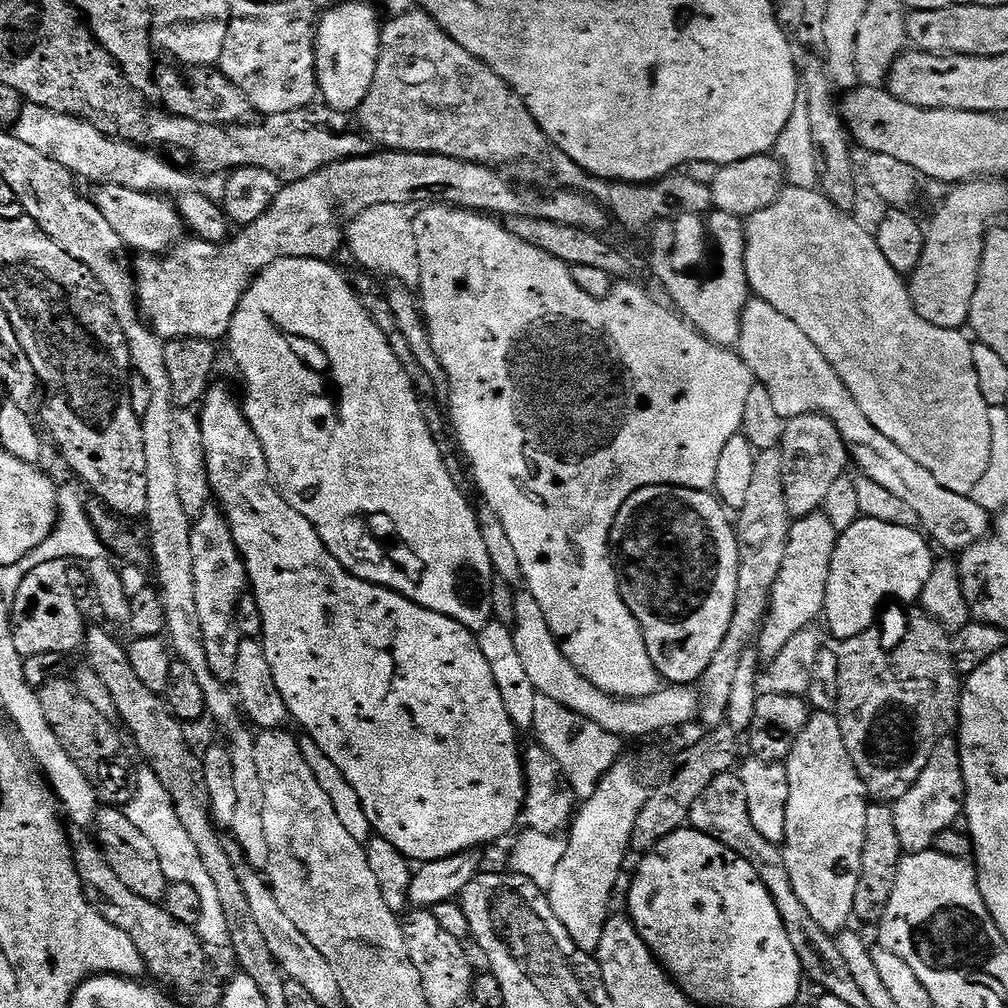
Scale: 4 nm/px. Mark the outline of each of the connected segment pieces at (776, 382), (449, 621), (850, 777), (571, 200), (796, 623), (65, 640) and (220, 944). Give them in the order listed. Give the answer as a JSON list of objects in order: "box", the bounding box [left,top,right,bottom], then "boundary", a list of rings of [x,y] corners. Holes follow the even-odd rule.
[{"box":[738,298,989,554],"boundary":[[[752,298],[744,307],[738,355],[752,371],[753,381],[761,384],[766,394],[770,394],[774,410],[778,410],[785,422],[799,416],[830,418],[830,422],[838,426],[838,434],[848,448],[851,463],[857,464],[861,468],[859,471],[878,482],[878,486],[890,490],[890,494],[909,504],[914,514],[918,514],[920,528],[948,551],[945,553],[959,554],[965,548],[981,543],[989,535],[989,512],[978,506],[972,496],[946,490],[946,486],[941,486],[930,470],[918,466],[910,454],[898,450],[898,446],[894,446],[882,430],[876,429],[874,422],[862,414],[862,406],[854,402],[850,390],[846,390],[830,362],[822,358],[822,350],[818,350],[818,346],[814,346],[814,342],[810,342],[810,338],[806,338],[806,334],[802,334],[790,318],[786,318],[786,314],[778,314],[770,302]]]},{"box":[198,387,524,862],"boundary":[[[209,387],[204,393],[204,399],[198,408],[198,417],[202,430],[202,441],[205,447],[205,462],[208,467],[209,482],[213,493],[236,492],[228,496],[222,503],[233,529],[238,530],[241,541],[249,540],[252,544],[240,544],[240,557],[244,559],[244,568],[248,571],[248,583],[256,597],[257,606],[261,608],[261,618],[264,623],[262,643],[266,650],[266,658],[270,662],[270,670],[274,674],[274,682],[278,682],[278,694],[288,707],[289,717],[304,727],[303,731],[322,751],[346,774],[346,782],[354,786],[358,798],[362,802],[362,810],[366,810],[366,818],[370,818],[370,826],[375,835],[382,837],[390,846],[394,846],[403,856],[412,862],[427,862],[457,856],[463,852],[483,849],[483,844],[492,844],[503,836],[511,837],[517,831],[524,811],[524,762],[522,759],[522,744],[516,741],[518,729],[513,724],[506,706],[502,702],[502,694],[498,694],[498,686],[494,682],[494,674],[490,674],[490,662],[482,658],[480,641],[469,628],[464,628],[457,620],[431,612],[422,608],[412,600],[381,588],[378,584],[370,584],[356,579],[352,573],[338,563],[330,554],[330,550],[322,542],[315,526],[298,510],[280,499],[273,491],[272,475],[266,462],[266,454],[262,450],[262,442],[258,434],[250,426],[248,417],[244,414],[241,401],[236,400],[224,388]],[[248,492],[268,492],[265,496],[251,496]]]},{"box":[782,711,870,938],"boundary":[[[813,711],[786,761],[790,798],[786,802],[786,838],[782,845],[794,894],[810,918],[836,938],[853,923],[854,894],[862,874],[866,814],[870,797],[846,750],[839,719],[831,712]]]},{"box":[134,150,606,342],"boundary":[[[387,150],[373,151],[371,156],[359,156],[358,158],[350,158],[349,160],[339,160],[334,162],[330,166],[326,166],[322,170],[318,170],[314,174],[310,174],[310,178],[302,178],[298,182],[293,184],[284,184],[280,189],[278,198],[274,198],[274,202],[270,206],[270,210],[266,210],[266,214],[262,214],[262,218],[258,218],[258,222],[253,224],[245,224],[239,229],[240,232],[233,235],[231,238],[224,241],[223,244],[211,244],[205,240],[199,238],[184,238],[175,248],[171,249],[167,254],[144,254],[139,257],[140,260],[137,264],[134,264],[134,279],[136,282],[136,294],[138,297],[138,307],[140,309],[140,315],[150,325],[153,332],[157,336],[163,338],[165,341],[169,340],[183,340],[185,338],[189,340],[210,340],[213,342],[220,342],[225,339],[232,325],[232,319],[234,314],[238,310],[240,305],[240,299],[244,297],[244,292],[251,286],[253,280],[260,275],[261,272],[265,272],[271,264],[278,262],[279,260],[285,260],[286,258],[310,258],[311,260],[327,260],[333,259],[332,255],[336,251],[341,251],[342,245],[346,240],[346,229],[350,221],[362,214],[366,210],[370,210],[374,206],[382,206],[383,204],[398,204],[401,206],[413,206],[412,204],[420,204],[416,206],[451,206],[456,210],[463,210],[465,212],[472,212],[475,214],[491,214],[496,218],[507,218],[510,216],[525,216],[526,218],[536,218],[539,220],[549,220],[550,222],[556,222],[562,226],[572,226],[574,228],[584,228],[587,232],[599,233],[600,227],[604,224],[604,216],[606,220],[606,212],[603,207],[595,199],[589,198],[587,195],[583,195],[579,192],[555,190],[549,196],[539,196],[531,187],[520,186],[517,187],[513,181],[504,179],[500,175],[499,171],[492,168],[486,168],[481,164],[474,164],[472,162],[466,162],[465,160],[455,160],[454,158],[446,158],[442,154],[418,154],[417,152],[390,152]]]},{"box":[758,511,838,662],"boundary":[[[823,511],[812,512],[799,517],[793,523],[788,541],[786,555],[782,557],[782,570],[772,587],[772,596],[768,600],[768,614],[764,617],[758,634],[758,656],[761,661],[771,662],[782,654],[782,649],[798,630],[811,628],[824,614],[826,586],[830,582],[830,566],[834,558],[838,533],[834,522],[824,516]]]},{"box":[10,561,86,657],"boundary":[[[69,561],[46,562],[26,574],[10,602],[14,648],[22,657],[34,654],[71,654],[86,638],[86,623],[70,586]]]},{"box":[126,766,230,949],"boundary":[[[147,766],[141,768],[141,772],[139,769],[134,776],[132,801],[126,805],[130,822],[134,822],[134,826],[138,826],[142,834],[146,834],[150,846],[154,846],[154,851],[158,853],[158,862],[162,862],[162,870],[169,882],[173,884],[186,882],[199,895],[202,914],[195,929],[200,941],[209,949],[227,949],[230,945],[230,929],[226,927],[226,914],[222,914],[214,882],[210,882],[210,874],[207,873],[206,866],[202,866],[202,858],[198,856],[198,849],[194,846],[193,839],[190,838],[190,834],[186,834],[182,822],[178,822],[178,814],[174,810],[170,794],[166,794],[166,786],[162,786],[162,782],[154,775],[151,768]]]}]

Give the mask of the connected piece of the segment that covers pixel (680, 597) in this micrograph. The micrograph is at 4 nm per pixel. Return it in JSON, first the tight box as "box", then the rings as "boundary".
{"box":[611,484,740,686],"boundary":[[[655,484],[639,488],[618,510],[618,518],[612,527],[611,549],[614,553],[614,563],[618,569],[618,579],[620,582],[620,597],[626,602],[626,606],[634,614],[634,618],[639,622],[640,629],[644,632],[646,650],[654,662],[657,673],[669,685],[672,686],[692,686],[703,669],[707,668],[708,662],[714,658],[716,646],[722,644],[722,638],[726,638],[726,630],[730,630],[730,618],[734,614],[734,602],[738,594],[738,566],[740,565],[740,551],[736,541],[736,530],[733,521],[728,521],[729,513],[723,504],[711,491],[699,488],[676,488],[672,484]]]}

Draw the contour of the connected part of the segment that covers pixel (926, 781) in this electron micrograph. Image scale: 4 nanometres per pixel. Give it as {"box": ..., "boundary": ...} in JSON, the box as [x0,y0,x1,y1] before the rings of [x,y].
{"box":[892,739,964,853],"boundary":[[[955,739],[940,740],[918,782],[897,800],[892,813],[898,829],[901,853],[927,852],[935,845],[942,830],[953,827],[964,811],[964,775],[960,761],[960,746]]]}

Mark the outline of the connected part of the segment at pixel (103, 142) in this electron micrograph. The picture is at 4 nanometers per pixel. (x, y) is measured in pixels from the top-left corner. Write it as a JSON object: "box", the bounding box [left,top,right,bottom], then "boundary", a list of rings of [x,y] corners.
{"box":[14,106,194,194],"boundary":[[[35,106],[21,107],[20,117],[14,125],[14,135],[26,146],[32,146],[46,158],[58,162],[73,177],[81,181],[93,180],[93,185],[117,184],[130,190],[149,194],[183,194],[193,191],[194,184],[187,171],[153,154],[151,151],[127,144],[125,140],[111,140],[92,126],[79,120],[77,116],[63,116],[45,108]]]}

